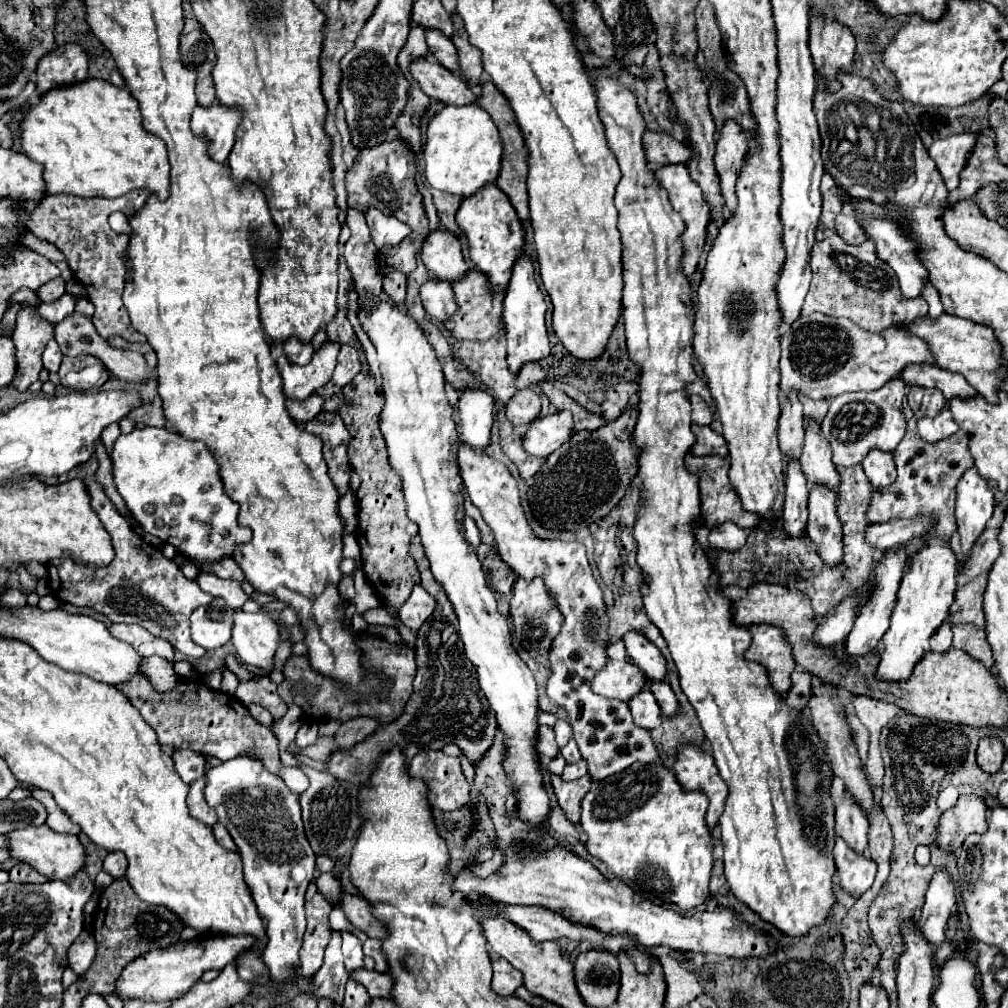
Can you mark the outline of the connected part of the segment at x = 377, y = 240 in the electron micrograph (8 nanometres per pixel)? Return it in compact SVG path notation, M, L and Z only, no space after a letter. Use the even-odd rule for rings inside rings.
M369 207L365 211L365 219L367 219L367 225L371 229L371 239L379 249L389 247L389 245L397 245L411 231L405 223L401 223L395 217L383 215L377 207Z

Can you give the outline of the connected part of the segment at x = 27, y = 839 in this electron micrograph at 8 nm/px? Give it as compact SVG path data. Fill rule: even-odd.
M29 825L25 829L15 829L9 833L9 851L11 857L17 861L29 863L35 871L41 875L47 875L49 879L71 879L71 875L77 875L77 871L85 869L87 865L87 853L77 835L69 833L57 833L49 829L47 825Z

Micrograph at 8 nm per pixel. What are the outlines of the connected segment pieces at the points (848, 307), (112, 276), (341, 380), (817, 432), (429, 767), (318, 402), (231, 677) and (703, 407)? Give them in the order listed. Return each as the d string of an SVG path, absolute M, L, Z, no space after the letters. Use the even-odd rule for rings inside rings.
M833 233L813 245L811 269L811 289L805 297L801 315L817 311L831 317L847 317L859 327L865 327L865 331L883 331L885 327L897 325L901 321L911 323L913 319L927 315L927 301L923 297L905 299L901 295L893 269L877 259L873 241L849 245L837 233Z
M133 191L129 195L119 195L117 199L81 199L77 195L49 195L33 211L21 207L21 223L29 227L37 237L53 243L61 253L65 253L73 277L85 287L89 301L95 305L93 325L103 339L123 337L129 343L145 343L145 335L137 333L129 321L127 309L121 301L125 277L127 277L127 241L129 235L115 233L107 217L111 211L121 211L133 215L147 201L149 191Z
M341 345L337 355L337 367L333 373L333 383L337 387L345 387L359 373L359 351L351 345Z
M815 421L807 423L805 429L805 447L801 453L801 467L809 483L821 483L831 491L839 491L841 475L831 461L829 443L821 433L821 427Z
M421 751L413 757L409 771L429 785L433 807L455 811L469 801L469 783L457 757L449 757L441 751Z
M313 393L311 397L307 397L305 401L293 401L287 399L287 411L291 415L291 419L299 425L307 423L309 419L313 419L321 409L323 409L323 397L319 397L317 393Z
M225 669L225 671L223 671L223 683L221 683L221 691L225 691L225 693L233 695L233 693L235 693L235 689L237 689L237 685L239 685L237 675L235 675L231 669Z
M689 395L689 401L691 401L691 421L697 423L697 425L711 425L713 423L713 413L711 409L707 407L707 403L699 397L699 395Z

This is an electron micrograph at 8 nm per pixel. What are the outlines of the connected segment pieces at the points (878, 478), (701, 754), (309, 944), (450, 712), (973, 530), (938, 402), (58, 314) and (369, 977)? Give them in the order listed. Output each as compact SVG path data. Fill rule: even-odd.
M873 449L873 451L869 451L869 455L865 457L865 461L861 465L873 487L885 487L885 485L893 483L897 477L893 453L889 453L889 451Z
M681 747L675 763L675 777L685 791L703 791L709 799L705 815L707 827L713 829L723 813L723 801L727 797L727 785L721 779L713 757L697 747Z
M320 893L305 903L307 911L307 931L303 935L303 947L301 947L301 973L303 975L315 975L317 969L323 965L323 951L331 941L333 927L329 925L329 913L333 905Z
M417 535L411 539L409 553L417 561L417 567L421 571L421 585L437 599L437 609L417 633L415 653L417 653L419 669L413 681L413 687L415 687L413 697L409 699L403 715L393 723L381 727L377 733L357 743L355 747L345 751L335 751L325 761L327 773L357 785L369 779L377 759L395 745L401 747L409 763L411 757L421 749L441 749L449 741L455 741L455 745L459 745L459 749L469 757L469 761L475 763L489 749L497 731L495 715L489 707L489 701L479 689L477 673L473 671L473 665L469 663L469 659L465 659L461 637L457 635L457 625L455 625L457 615L453 615L453 605L449 603L449 599L445 599L445 591L441 591L441 585L437 583L437 579L429 575L429 561L425 559L425 553Z
M975 467L967 469L963 477L957 481L957 503L955 503L955 517L961 535L961 561L969 555L971 545L985 529L985 523L993 515L993 493L983 477L977 475Z
M911 387L907 399L909 399L909 407L913 409L915 417L923 417L923 415L937 417L941 413L941 409L945 407L945 403L947 403L943 399L941 391L933 391L933 389L925 389L925 387ZM913 393L919 393L921 397L917 399L917 397L913 397ZM917 405L919 405L919 413L915 411Z
M63 293L57 301L53 301L53 303L41 303L37 307L37 313L39 315L43 315L47 321L51 321L51 323L59 323L61 319L65 319L65 317L69 317L71 313L73 313L73 307L75 307L75 299L73 299L73 295L69 295L69 293Z
M357 969L357 971L351 971L349 977L357 983L361 983L371 997L389 997L389 991L393 987L393 981L391 981L389 973Z

